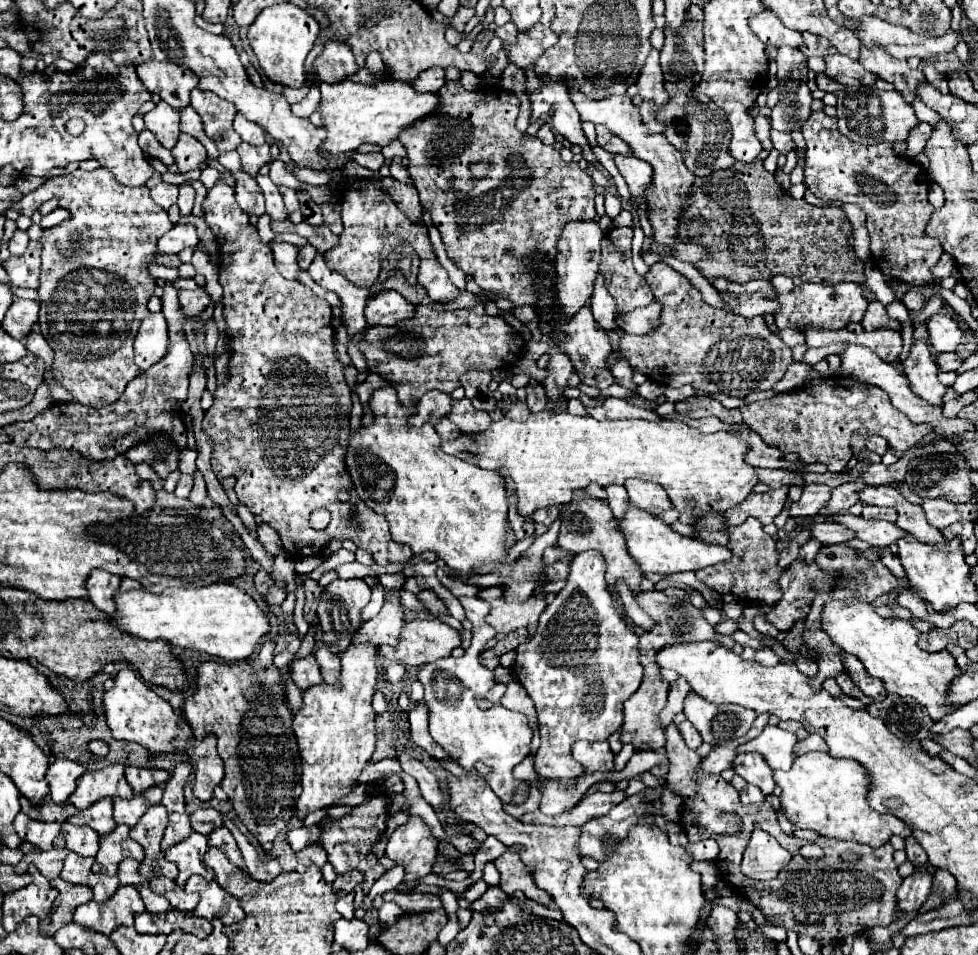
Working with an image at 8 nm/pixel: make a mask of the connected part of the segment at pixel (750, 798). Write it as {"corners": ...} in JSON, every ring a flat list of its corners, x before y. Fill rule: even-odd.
{"corners":[[734,774,732,776,732,780,730,780,730,784,738,790,738,794,740,794,740,800,744,802,744,804,762,804,764,802,764,796,760,794,760,790,756,788,756,786,750,786,750,784,746,784,738,774]]}

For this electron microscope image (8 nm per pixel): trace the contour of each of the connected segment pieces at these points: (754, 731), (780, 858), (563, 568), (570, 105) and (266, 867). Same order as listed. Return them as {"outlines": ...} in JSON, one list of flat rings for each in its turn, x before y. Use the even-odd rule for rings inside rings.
{"outlines":[[[760,714,756,720,754,720,754,724,752,724,752,728,750,728,750,732,740,740,740,742,748,742,748,740,752,740,752,738,756,738,762,730,764,730,764,726,766,726,766,722,768,722,768,716,770,714]],[[752,834,750,844,744,852,742,872,748,878,770,880,778,876,790,862,788,850,784,850,770,834]],[[554,562,550,566,544,566,546,576,544,580,566,580,568,578,568,566,562,562]],[[534,68,524,70,526,72,526,94,532,102,532,124,540,118,540,114,548,112,552,118,548,124,556,128,566,140,572,144,578,144,582,148,582,158,590,162,592,166,598,166,598,158,594,156,588,138,582,130,582,120,578,116,578,110,574,110,574,102,570,100,568,88,562,82,546,82,546,78,540,78]],[[224,818,224,824,226,824,226,828,234,834,236,842,238,842,238,848,240,848,240,852,242,852,244,860,246,860,248,874,250,874,254,880,258,880,258,882,272,882,272,880,274,880,280,872,282,872,280,864,278,864,276,860,260,862,256,848,254,848,254,846,246,840,246,836,244,836,244,834,242,834,236,826,234,826,234,822,232,822,232,820,228,820,228,818]]]}

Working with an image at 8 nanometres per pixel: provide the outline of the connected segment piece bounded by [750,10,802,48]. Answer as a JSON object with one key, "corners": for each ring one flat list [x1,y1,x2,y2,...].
{"corners":[[764,10,758,16,752,16,750,28,756,32,756,36,764,44,770,44,770,46,776,46,776,48,778,46,794,46,794,48,802,46,802,34,782,26,780,18,770,10]]}

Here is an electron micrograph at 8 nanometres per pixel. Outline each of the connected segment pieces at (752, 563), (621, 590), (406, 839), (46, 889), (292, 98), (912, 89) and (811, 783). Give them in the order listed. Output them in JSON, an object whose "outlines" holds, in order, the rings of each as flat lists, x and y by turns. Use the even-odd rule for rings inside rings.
{"outlines":[[[712,512,698,518,694,526,698,528,698,536,696,536,698,540,710,542,710,544,722,544,732,552,732,558,728,562,706,568,704,582,708,586,718,590,720,594,730,592,742,600,762,600,766,606,772,606,776,600,780,600,782,592,778,588,778,578,784,570,776,566,778,562,776,542,772,536,768,536,762,530,762,522,758,522,756,518,748,518,740,526,726,526,724,516]],[[618,580,616,590,618,590,618,594,620,594,620,600,622,600,624,608,626,608,626,614,628,614,628,618,630,618,630,622,636,624,636,626,640,626,640,628,644,628,644,630,650,630,650,628,652,628,652,620,650,620,650,618,646,616,646,612,638,606,638,602,634,600,632,592,628,590,628,586,626,586,622,580]],[[410,816,408,824,394,830,386,848,386,856,404,866,404,892,412,892,418,880,430,874,434,858,438,854,436,844,438,840,432,836,422,818]],[[32,870,32,876,34,876,34,882,30,886,4,896,2,926,6,932,14,932,18,924,24,922,28,916,38,916,42,920,52,910,52,904,58,892,38,870]],[[306,82,302,88,299,89,292,89,290,87,284,87,282,94,286,96,286,100,290,102,290,104,295,104,300,102,304,96,306,96,306,92,308,92,308,86,310,86,312,82]],[[862,46,860,64,866,70,874,72,878,78,882,78,886,82,892,82,896,86,896,90,906,98,908,104,912,104,914,98,918,98,918,92,916,92,918,82,926,82,922,70,908,68,906,60,896,60,878,46,872,48,872,50]],[[810,752,810,754,796,758,794,766,788,772,776,770,774,782,782,788,780,802,788,820,798,828,808,828,808,830,818,832,820,836,828,836,836,840,854,840,854,842,868,844,868,846,882,846,890,842,892,836,902,836,902,838,910,836,910,826,906,826,906,822,890,814,878,814,876,810,868,806,866,796,870,792,870,778,868,778,868,770,860,762,846,760,846,758,836,760,826,752]]]}

